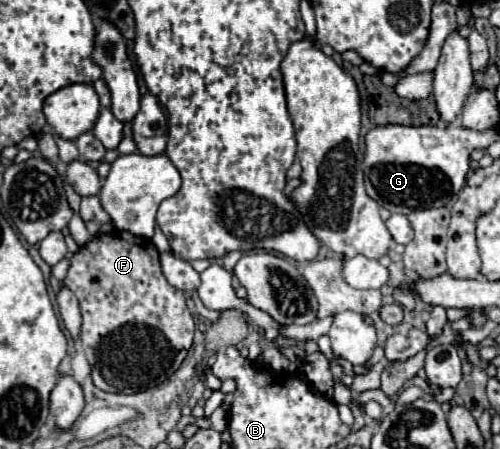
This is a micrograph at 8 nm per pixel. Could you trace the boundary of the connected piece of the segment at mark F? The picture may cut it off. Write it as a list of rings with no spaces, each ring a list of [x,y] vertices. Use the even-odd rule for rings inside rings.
[[[118,229],[96,235],[72,257],[64,285],[80,303],[80,341],[98,389],[138,393],[160,385],[182,365],[192,347],[194,317],[186,307],[184,291],[166,281],[150,239]]]

